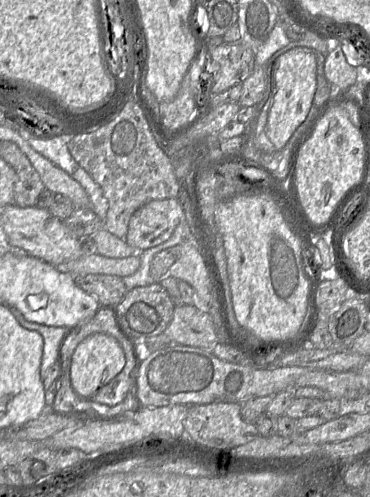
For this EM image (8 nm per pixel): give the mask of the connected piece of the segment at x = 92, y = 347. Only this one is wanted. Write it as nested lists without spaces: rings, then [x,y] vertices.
[[[104,333],[91,334],[73,352],[70,364],[72,387],[80,397],[92,399],[124,366],[125,354],[116,338]]]

